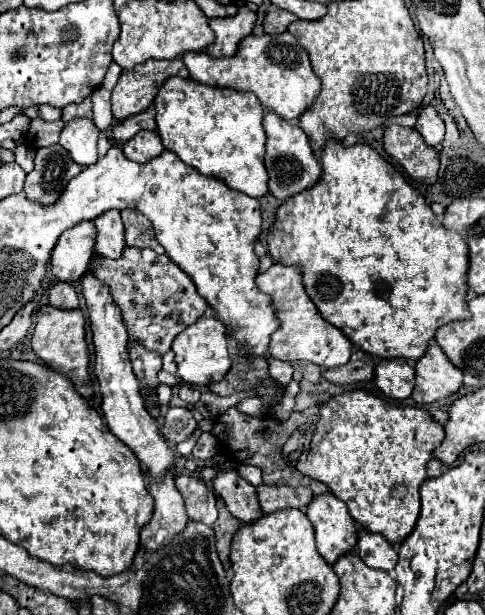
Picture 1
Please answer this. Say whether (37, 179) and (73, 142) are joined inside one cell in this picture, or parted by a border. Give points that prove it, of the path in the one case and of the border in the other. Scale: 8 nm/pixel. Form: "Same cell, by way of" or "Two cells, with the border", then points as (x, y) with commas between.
Two cells, with the border (59, 143), (70, 153), (70, 158), (74, 160), (76, 164), (81, 164), (83, 167), (85, 167)

